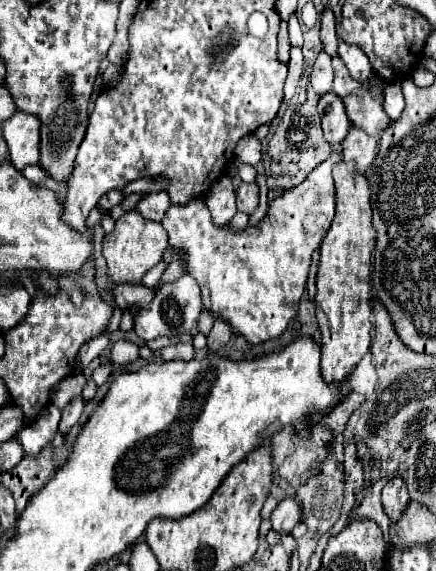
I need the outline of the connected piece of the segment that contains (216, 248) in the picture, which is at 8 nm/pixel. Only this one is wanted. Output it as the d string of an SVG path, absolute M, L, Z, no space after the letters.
M334 151L326 161L322 161L300 185L292 187L278 199L270 203L270 211L264 221L256 227L246 227L242 233L232 233L228 227L214 227L210 221L210 211L202 205L202 197L188 201L186 205L170 205L162 225L168 231L172 249L186 249L190 253L190 273L202 289L202 305L212 313L218 313L224 321L232 325L234 331L244 335L250 343L260 343L266 339L280 337L288 327L290 319L298 313L300 297L306 289L308 267L312 253L320 247L324 235L330 229L336 211L336 187L332 179L332 167L342 161L342 153Z

